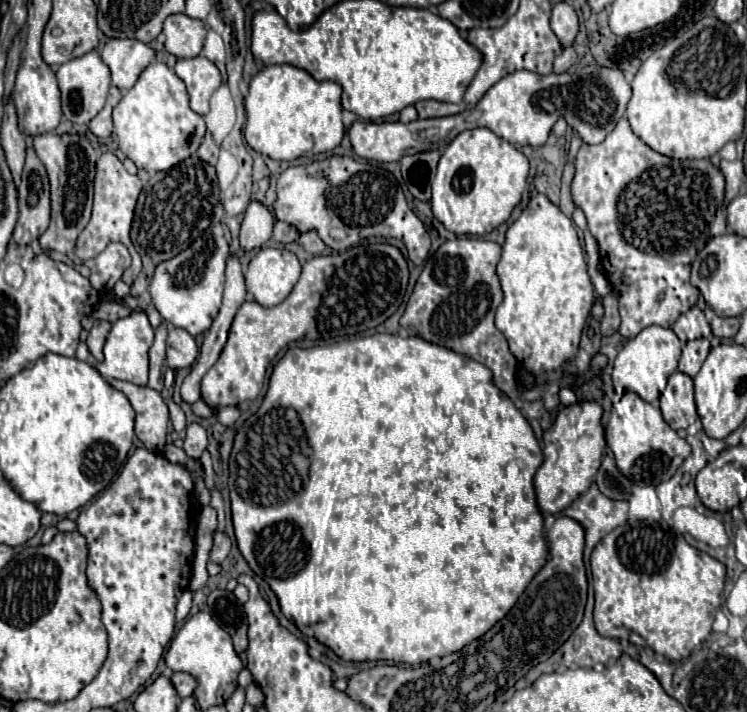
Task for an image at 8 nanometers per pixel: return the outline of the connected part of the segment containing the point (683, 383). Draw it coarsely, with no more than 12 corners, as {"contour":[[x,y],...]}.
{"contour":[[672,373],[660,409],[672,429],[696,423],[694,385]]}

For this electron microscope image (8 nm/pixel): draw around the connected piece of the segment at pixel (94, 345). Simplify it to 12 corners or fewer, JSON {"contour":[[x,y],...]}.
{"contour":[[94,321],[88,335],[88,349],[102,361],[102,347],[110,331],[110,321]]}

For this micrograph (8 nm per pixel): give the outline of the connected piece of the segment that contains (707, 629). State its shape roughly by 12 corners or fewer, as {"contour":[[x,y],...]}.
{"contour":[[660,523],[592,551],[598,633],[668,661],[710,633],[726,567]]}

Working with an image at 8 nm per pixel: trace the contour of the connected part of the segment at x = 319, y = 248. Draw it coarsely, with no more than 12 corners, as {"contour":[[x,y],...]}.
{"contour":[[316,233],[300,235],[300,243],[306,251],[314,255],[326,249]]}

